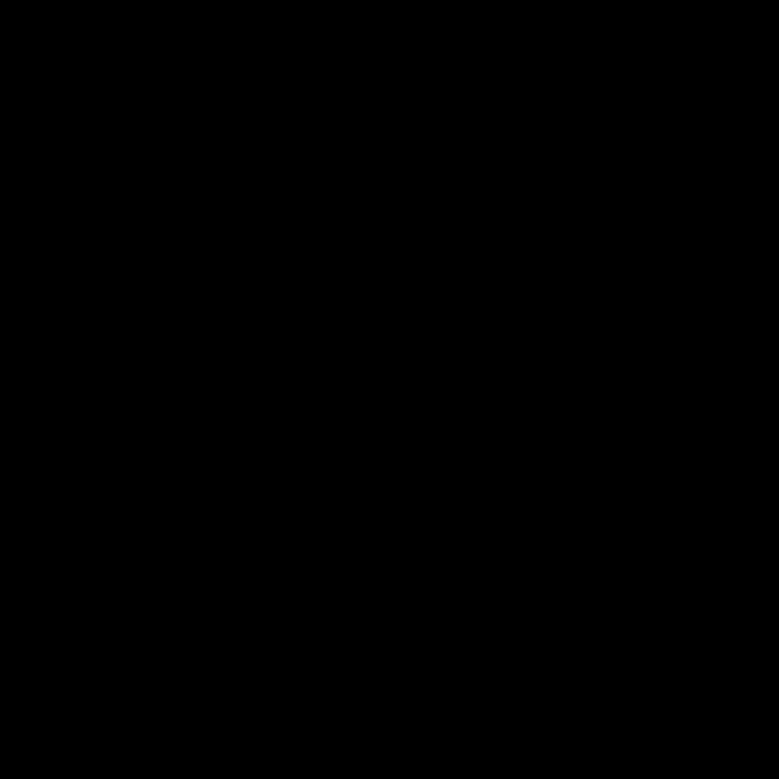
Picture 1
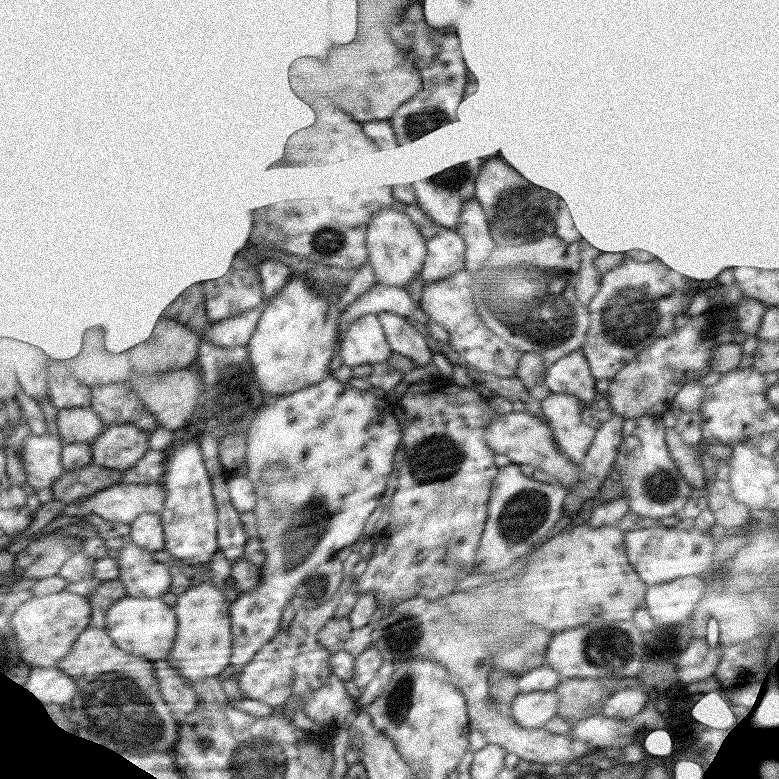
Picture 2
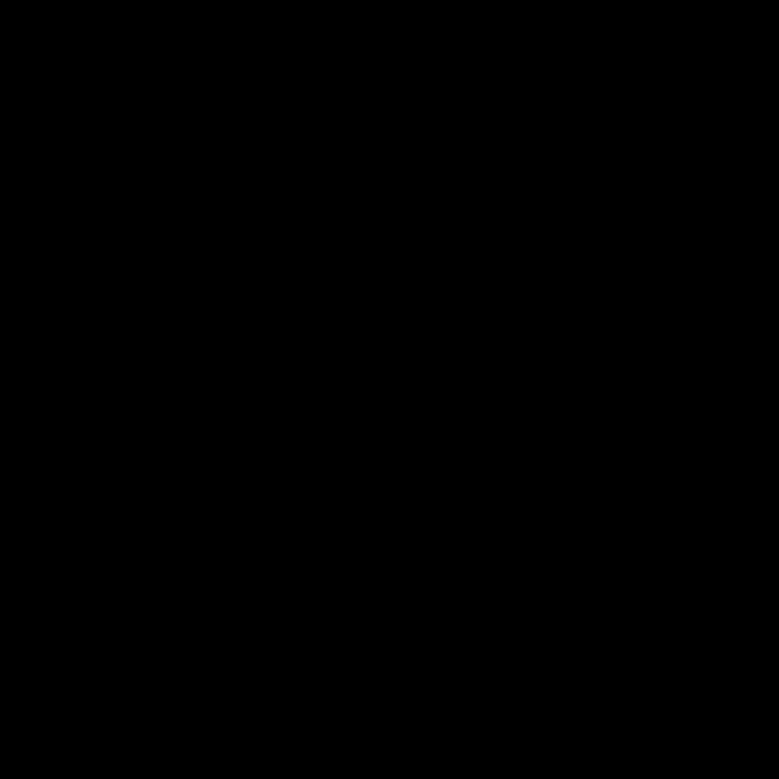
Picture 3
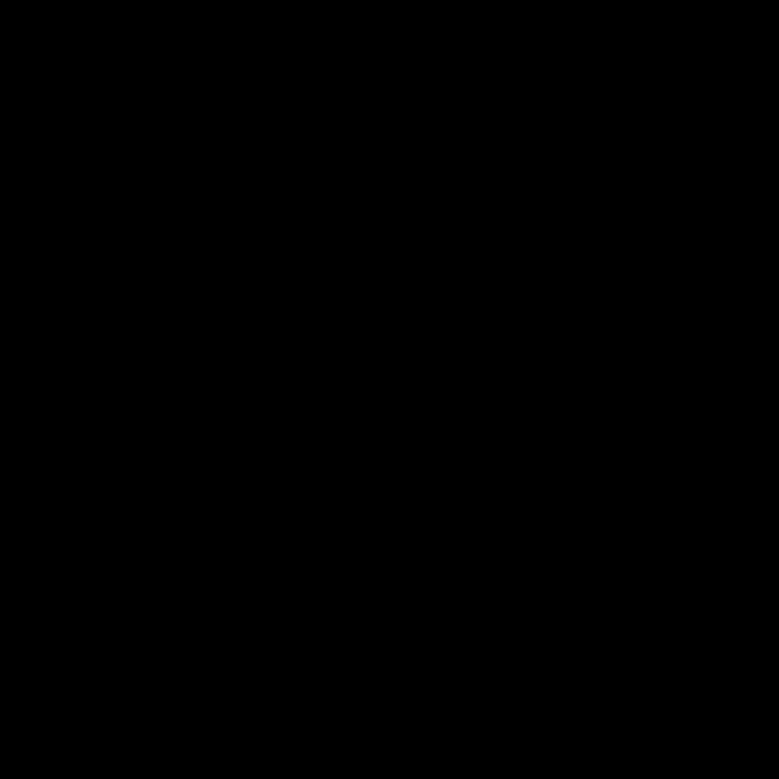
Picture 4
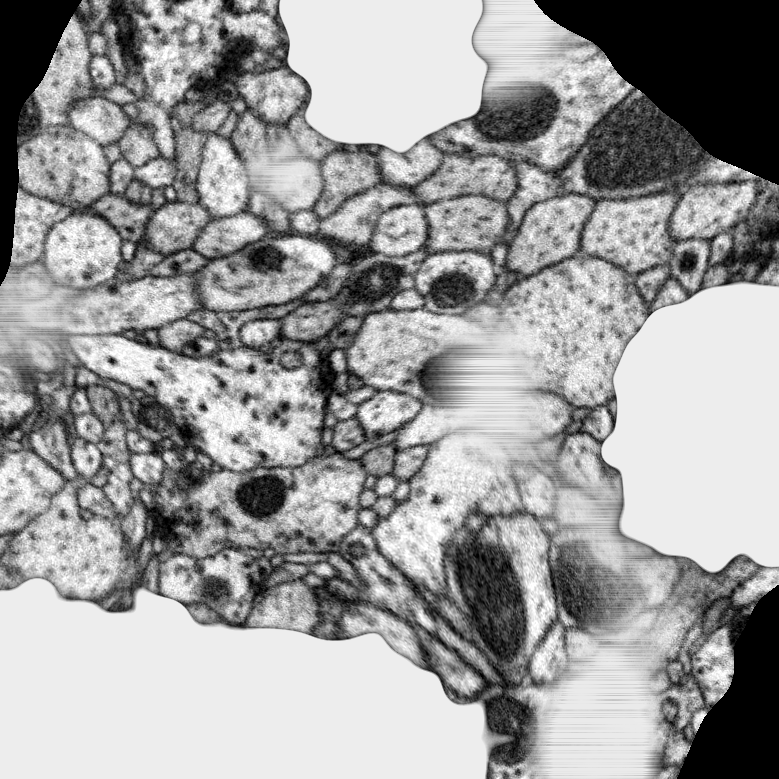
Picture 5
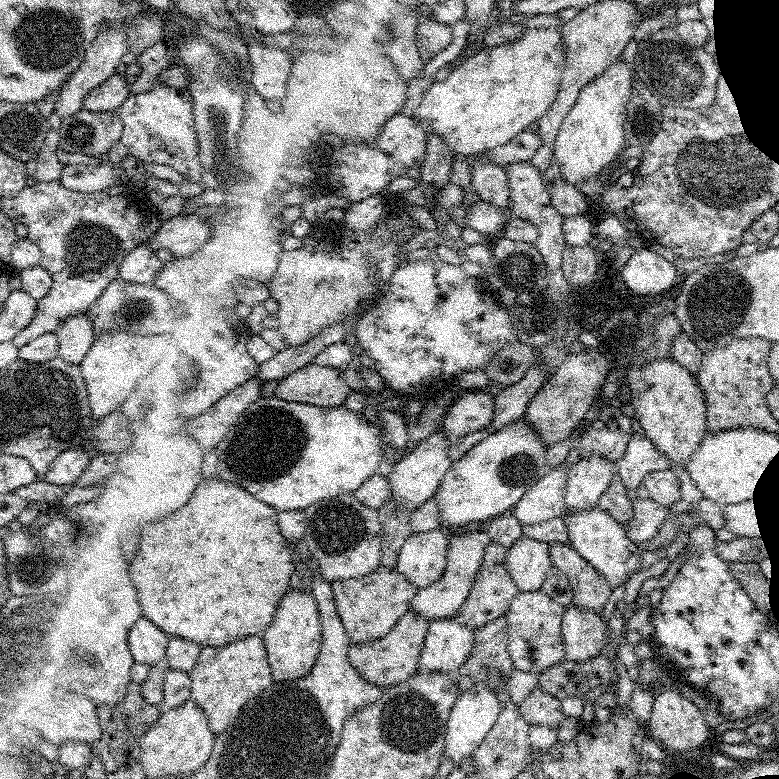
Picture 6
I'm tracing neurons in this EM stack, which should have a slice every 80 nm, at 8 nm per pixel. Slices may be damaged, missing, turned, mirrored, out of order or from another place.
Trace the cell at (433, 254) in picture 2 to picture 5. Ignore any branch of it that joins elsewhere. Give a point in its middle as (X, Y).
(535, 491)

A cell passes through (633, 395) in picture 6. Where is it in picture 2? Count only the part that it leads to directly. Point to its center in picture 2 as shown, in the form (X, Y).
(142, 626)

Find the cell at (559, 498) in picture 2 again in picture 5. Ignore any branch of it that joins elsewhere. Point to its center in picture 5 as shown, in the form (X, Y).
(228, 582)

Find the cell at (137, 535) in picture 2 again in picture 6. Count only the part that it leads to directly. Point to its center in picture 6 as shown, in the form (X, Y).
(546, 499)

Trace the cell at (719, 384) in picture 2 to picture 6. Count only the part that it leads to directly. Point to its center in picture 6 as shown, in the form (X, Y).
(107, 96)

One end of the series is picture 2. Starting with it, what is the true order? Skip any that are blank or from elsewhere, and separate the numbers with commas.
2, 5, 6

